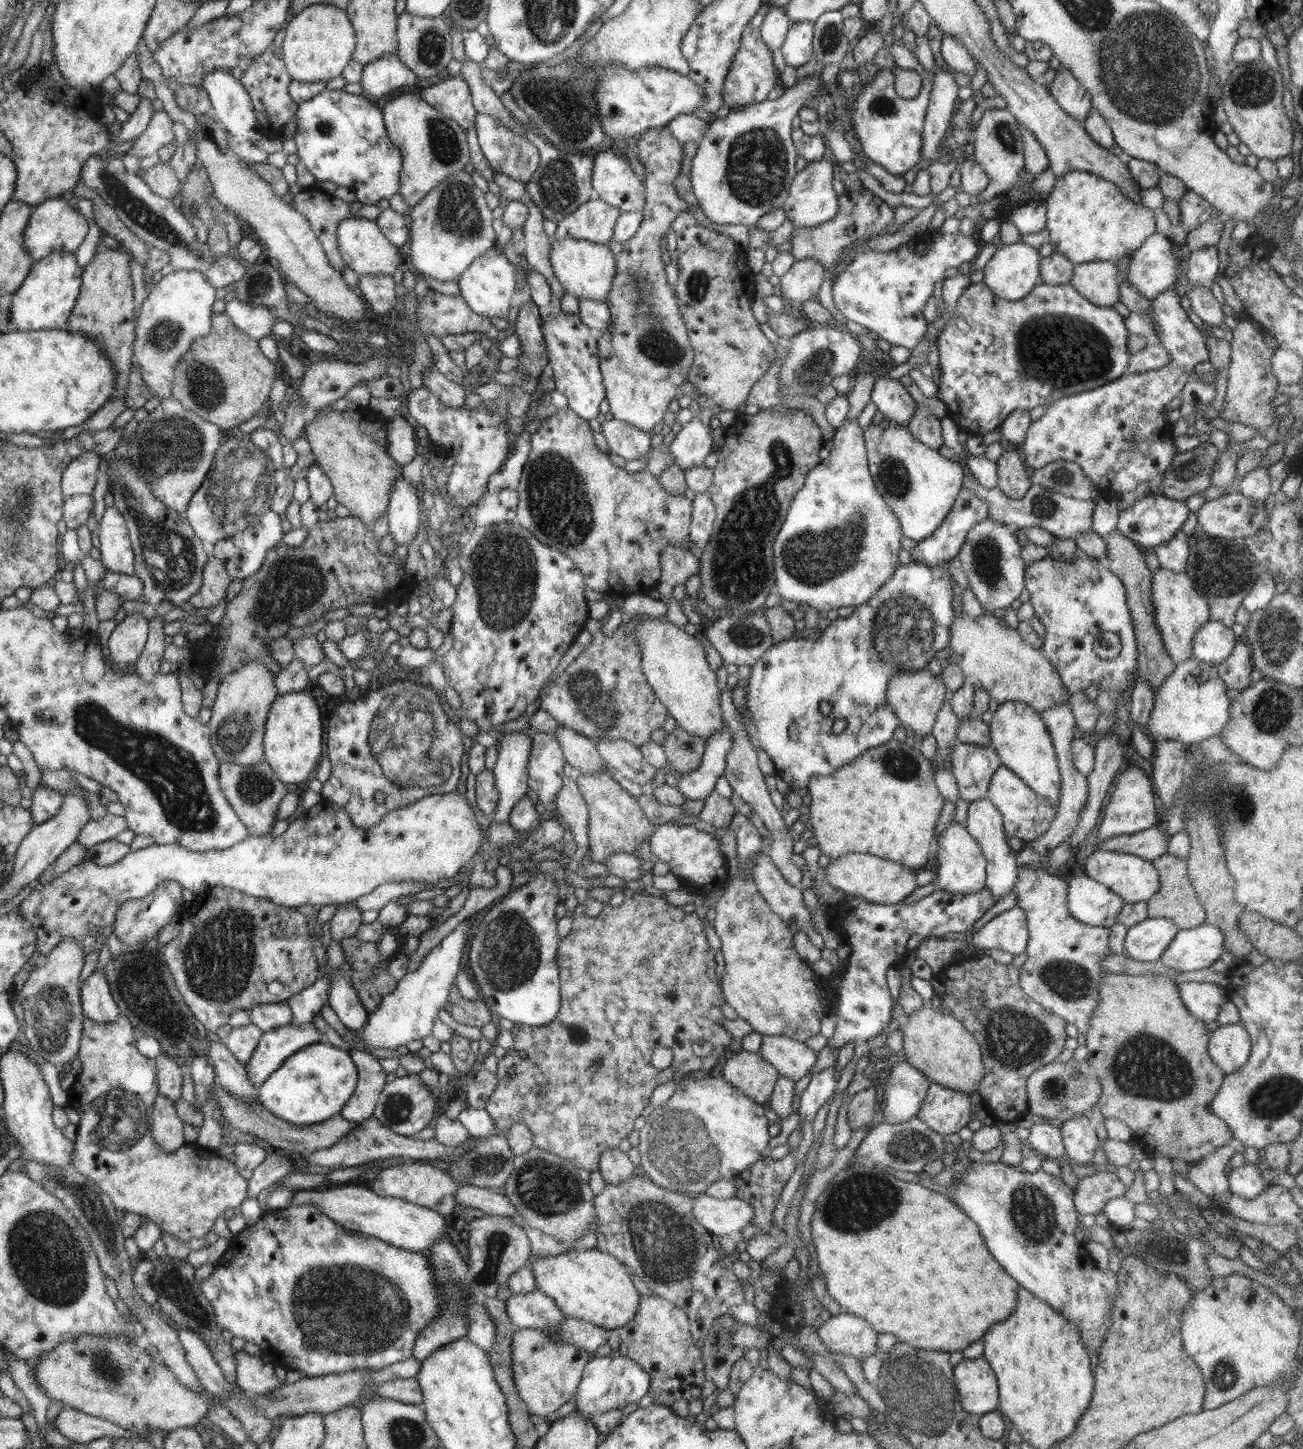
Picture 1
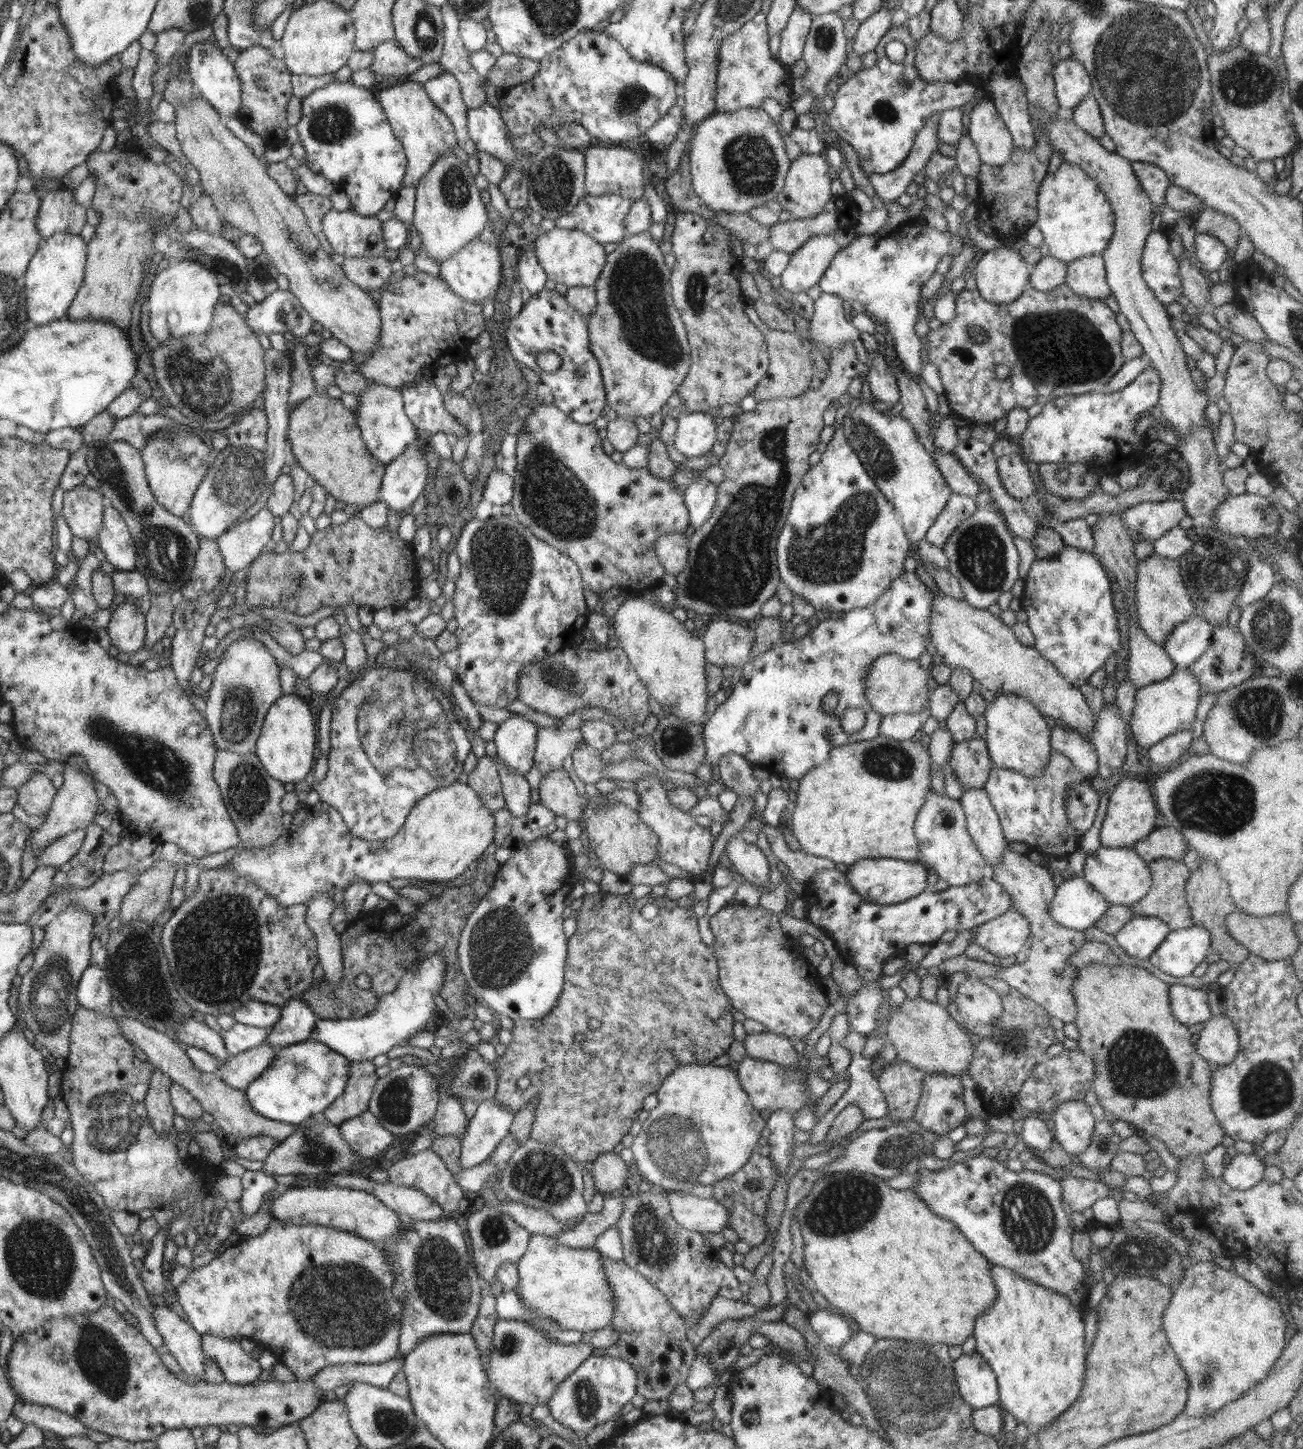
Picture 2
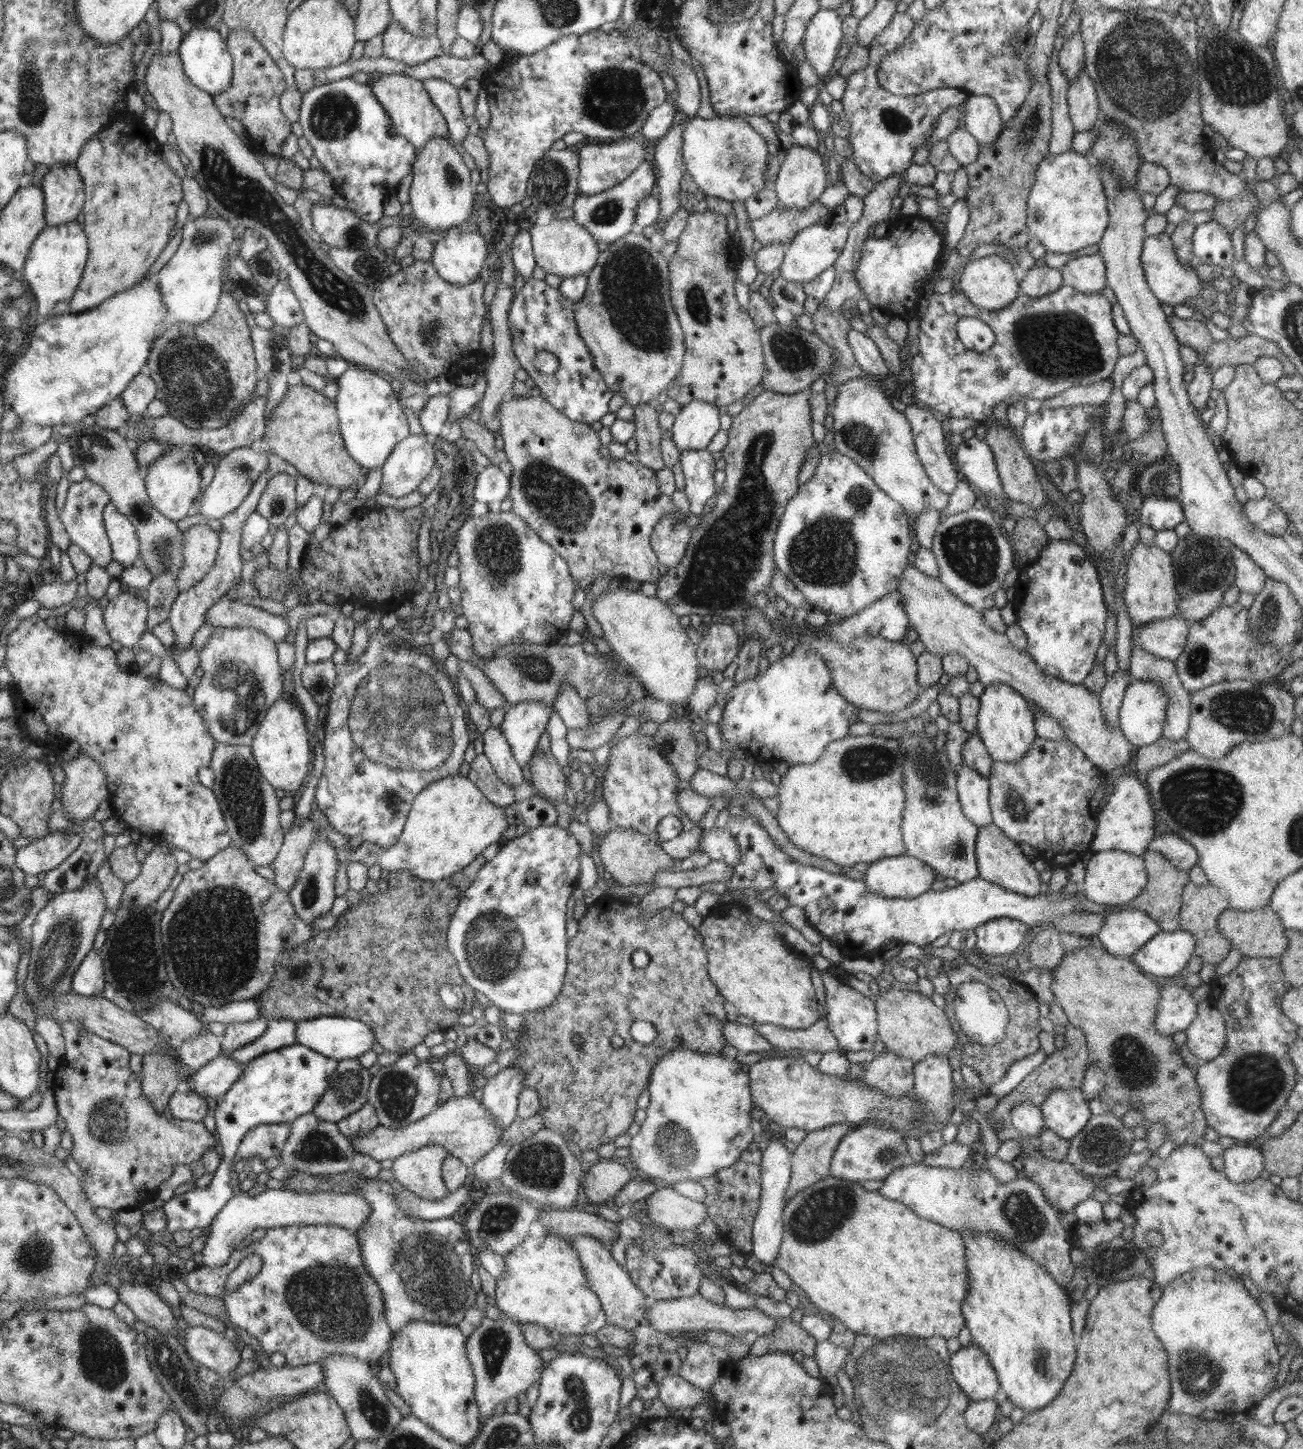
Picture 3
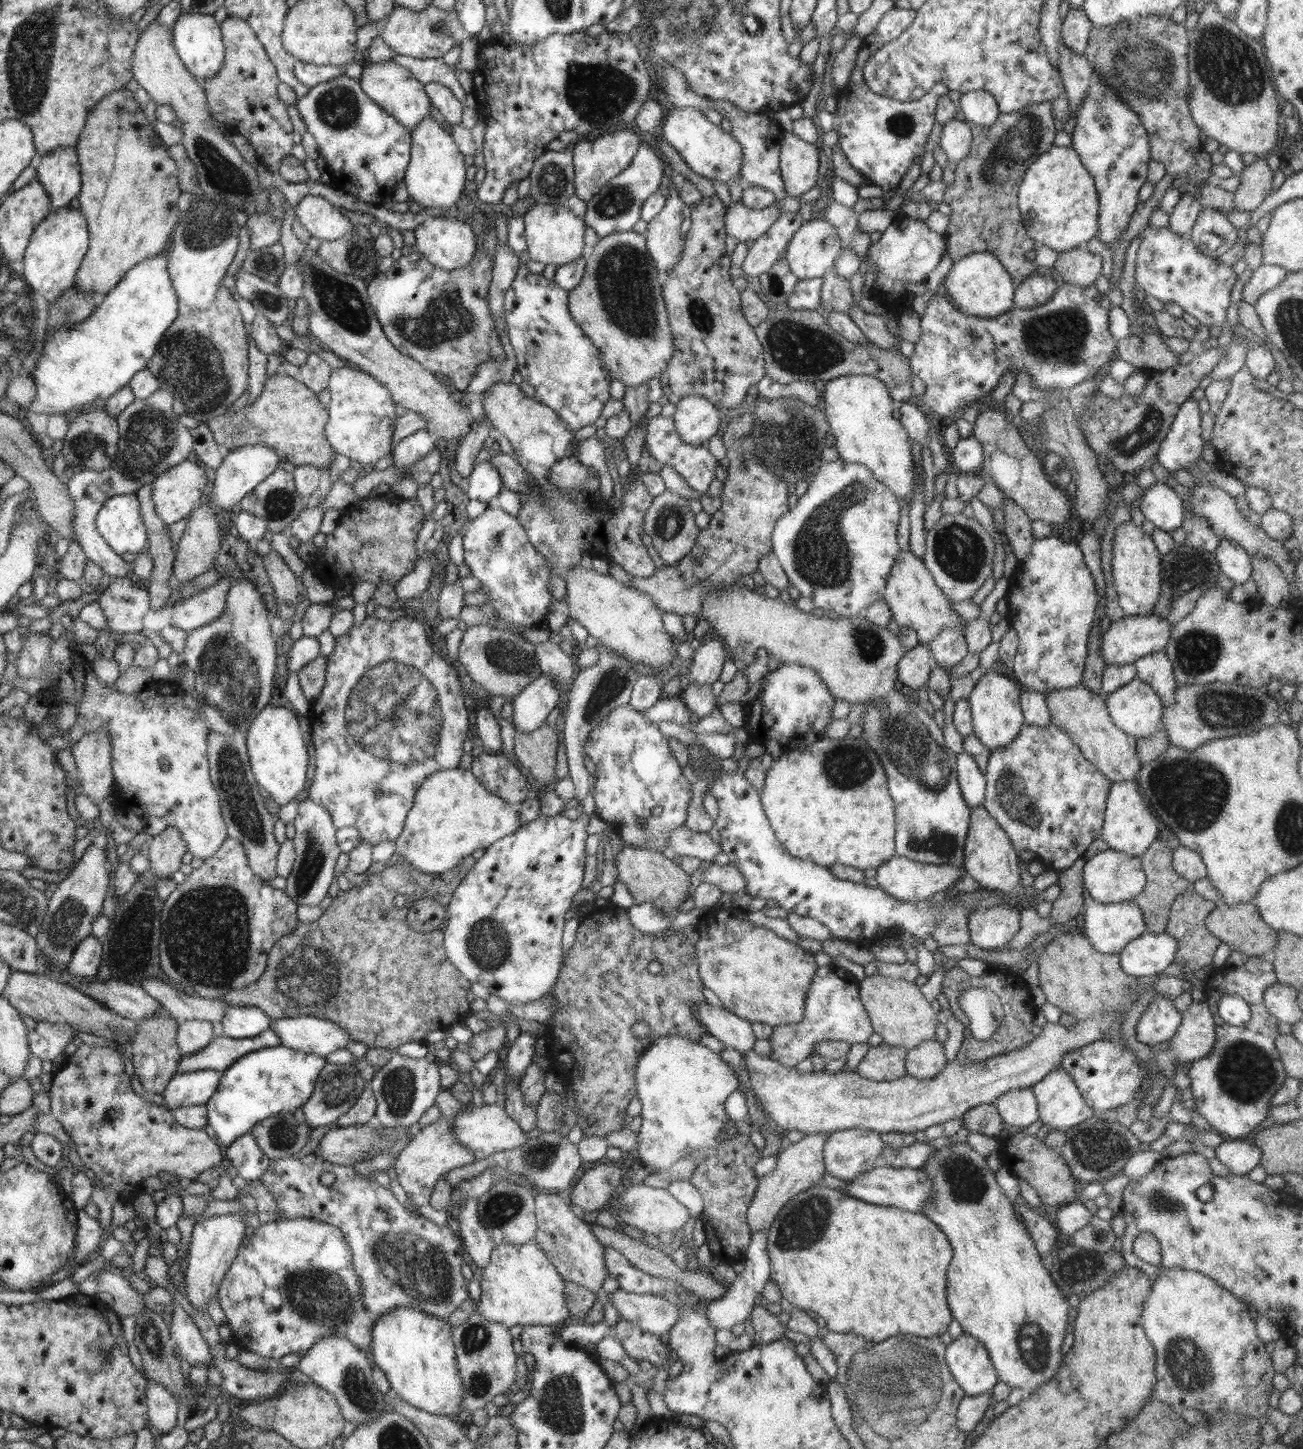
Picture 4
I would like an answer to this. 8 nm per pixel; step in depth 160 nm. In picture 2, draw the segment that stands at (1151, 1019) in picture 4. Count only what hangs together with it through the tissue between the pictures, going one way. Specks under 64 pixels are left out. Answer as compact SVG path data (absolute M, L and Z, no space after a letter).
M1171 984L1169 997L1174 1018L1188 1027L1198 1022L1206 1022L1211 1017L1207 993L1201 988Z

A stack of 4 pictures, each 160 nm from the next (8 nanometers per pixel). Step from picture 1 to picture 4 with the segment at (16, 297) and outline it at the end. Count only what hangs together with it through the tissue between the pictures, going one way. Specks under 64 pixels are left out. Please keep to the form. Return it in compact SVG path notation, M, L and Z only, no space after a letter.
M68 206L54 212L51 210L30 237L23 256L24 272L20 276L48 302L58 301L66 290L74 287L77 270L89 247L89 236L86 219L79 209Z

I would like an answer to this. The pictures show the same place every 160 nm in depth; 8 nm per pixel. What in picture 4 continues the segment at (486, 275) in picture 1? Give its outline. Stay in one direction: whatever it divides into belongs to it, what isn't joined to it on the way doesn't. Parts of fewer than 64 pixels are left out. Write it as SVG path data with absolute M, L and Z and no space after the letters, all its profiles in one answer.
M444 216L426 218L413 230L414 249L444 270L465 267L476 252L476 236L469 224Z

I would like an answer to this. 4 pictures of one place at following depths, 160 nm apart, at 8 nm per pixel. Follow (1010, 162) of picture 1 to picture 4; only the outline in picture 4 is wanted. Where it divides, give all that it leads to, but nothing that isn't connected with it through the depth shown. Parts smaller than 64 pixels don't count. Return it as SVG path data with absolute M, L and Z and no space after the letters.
M984 90L962 93L959 102L960 113L964 114L966 120L976 126L989 127L994 125L1001 113L995 98Z

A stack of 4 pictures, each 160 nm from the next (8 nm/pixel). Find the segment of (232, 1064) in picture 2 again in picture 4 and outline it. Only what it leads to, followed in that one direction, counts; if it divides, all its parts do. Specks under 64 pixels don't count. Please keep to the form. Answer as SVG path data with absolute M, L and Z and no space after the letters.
M208 1069L177 1072L166 1085L165 1107L170 1111L181 1106L205 1105L216 1092L222 1075L222 1070Z

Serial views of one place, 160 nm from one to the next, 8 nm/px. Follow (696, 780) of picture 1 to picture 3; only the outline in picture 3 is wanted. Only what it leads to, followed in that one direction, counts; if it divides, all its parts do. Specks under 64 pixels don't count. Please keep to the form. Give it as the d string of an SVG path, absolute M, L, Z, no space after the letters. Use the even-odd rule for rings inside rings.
M895 590L869 604L857 615L842 617L840 623L818 627L818 633L836 639L841 645L849 645L856 637L866 634L901 642L908 629L911 628L903 609L902 595ZM799 643L790 655L769 664L764 673L757 673L756 676L735 684L722 698L726 702L722 723L718 725L722 740L728 741L736 749L743 750L761 767L771 767L778 762L786 762L789 766L817 762L826 745L847 737L851 724L861 721L856 717L857 707L849 704L833 688L832 677L825 660L815 650Z

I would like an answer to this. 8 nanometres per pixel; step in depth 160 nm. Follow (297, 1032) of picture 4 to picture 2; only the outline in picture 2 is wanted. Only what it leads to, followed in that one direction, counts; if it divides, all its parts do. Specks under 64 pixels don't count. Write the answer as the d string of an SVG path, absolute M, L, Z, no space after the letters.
M440 953L427 956L420 964L415 973L410 969L400 979L398 986L388 994L384 994L378 1001L376 1008L366 1017L351 1019L326 1019L319 1018L313 1026L311 1038L328 1046L338 1054L344 1055L350 1061L371 1061L379 1054L386 1054L396 1046L406 1045L409 1039L414 1036L418 1030L425 1030L425 1026L431 1021L433 1012L436 1010L434 996L438 996L442 985L444 984L444 975L446 963Z

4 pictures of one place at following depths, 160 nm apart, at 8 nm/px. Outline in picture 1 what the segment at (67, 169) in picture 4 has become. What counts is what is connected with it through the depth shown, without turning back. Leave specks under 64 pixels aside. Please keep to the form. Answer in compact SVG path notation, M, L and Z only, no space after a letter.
M56 196L43 200L36 205L28 219L24 229L24 244L31 256L31 260L37 263L41 258L47 257L56 251L74 253L84 240L88 232L88 220L74 208L63 196Z

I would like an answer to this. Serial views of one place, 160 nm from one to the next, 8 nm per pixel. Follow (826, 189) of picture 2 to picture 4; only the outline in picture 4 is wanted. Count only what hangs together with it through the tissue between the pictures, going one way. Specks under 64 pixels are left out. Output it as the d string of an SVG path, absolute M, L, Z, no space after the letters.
M793 132L785 133L779 152L779 167L785 196L798 199L817 185L819 150L817 144L810 144L798 138Z

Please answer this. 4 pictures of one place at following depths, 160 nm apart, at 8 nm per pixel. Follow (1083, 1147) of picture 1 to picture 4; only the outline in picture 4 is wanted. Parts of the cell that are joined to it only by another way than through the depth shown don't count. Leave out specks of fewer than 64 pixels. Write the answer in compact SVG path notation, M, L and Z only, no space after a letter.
M1061 1066L1030 1087L1046 1130L1065 1132L1094 1116L1094 1110L1080 1094L1072 1075Z

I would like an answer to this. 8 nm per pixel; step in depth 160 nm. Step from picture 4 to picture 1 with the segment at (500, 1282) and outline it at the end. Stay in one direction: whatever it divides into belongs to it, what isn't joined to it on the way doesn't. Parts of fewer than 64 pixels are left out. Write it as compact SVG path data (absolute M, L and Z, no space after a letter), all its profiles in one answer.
M572 1249L556 1257L528 1261L538 1291L556 1302L563 1315L612 1330L626 1326L640 1308L642 1288L623 1262L596 1249Z

